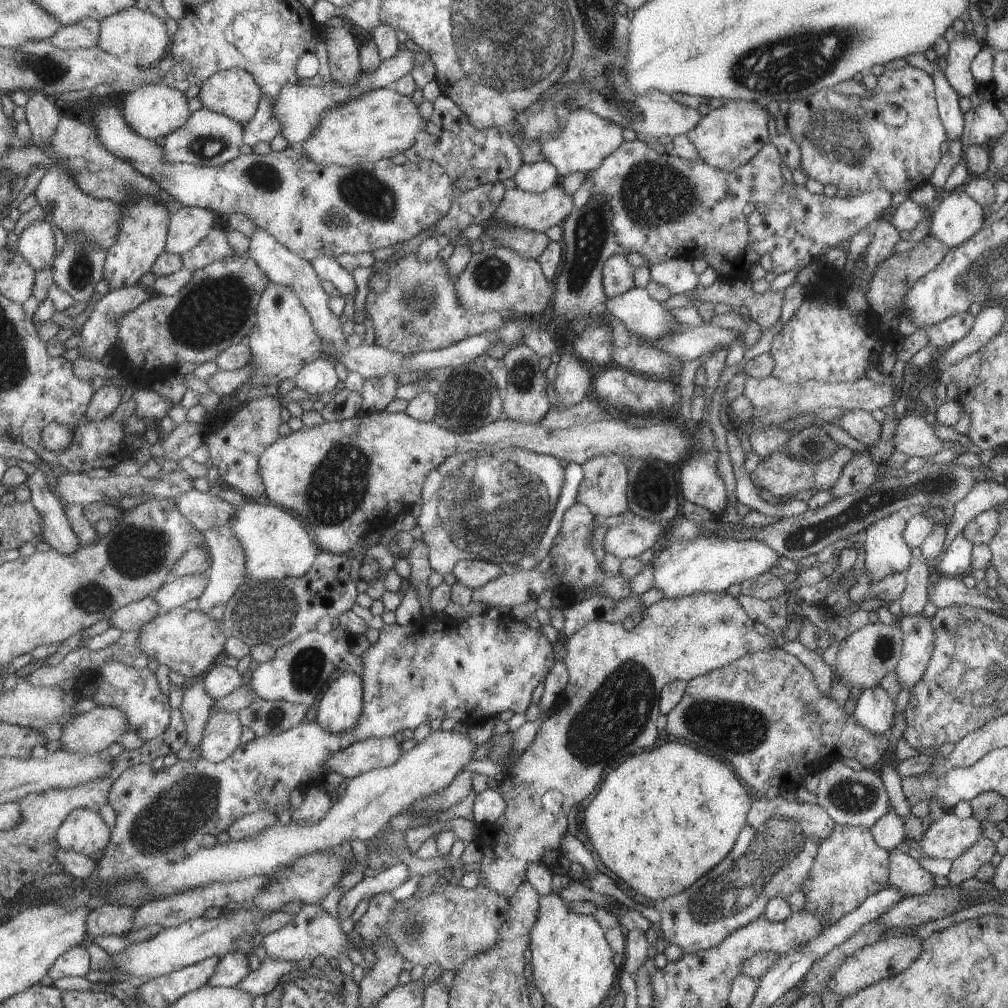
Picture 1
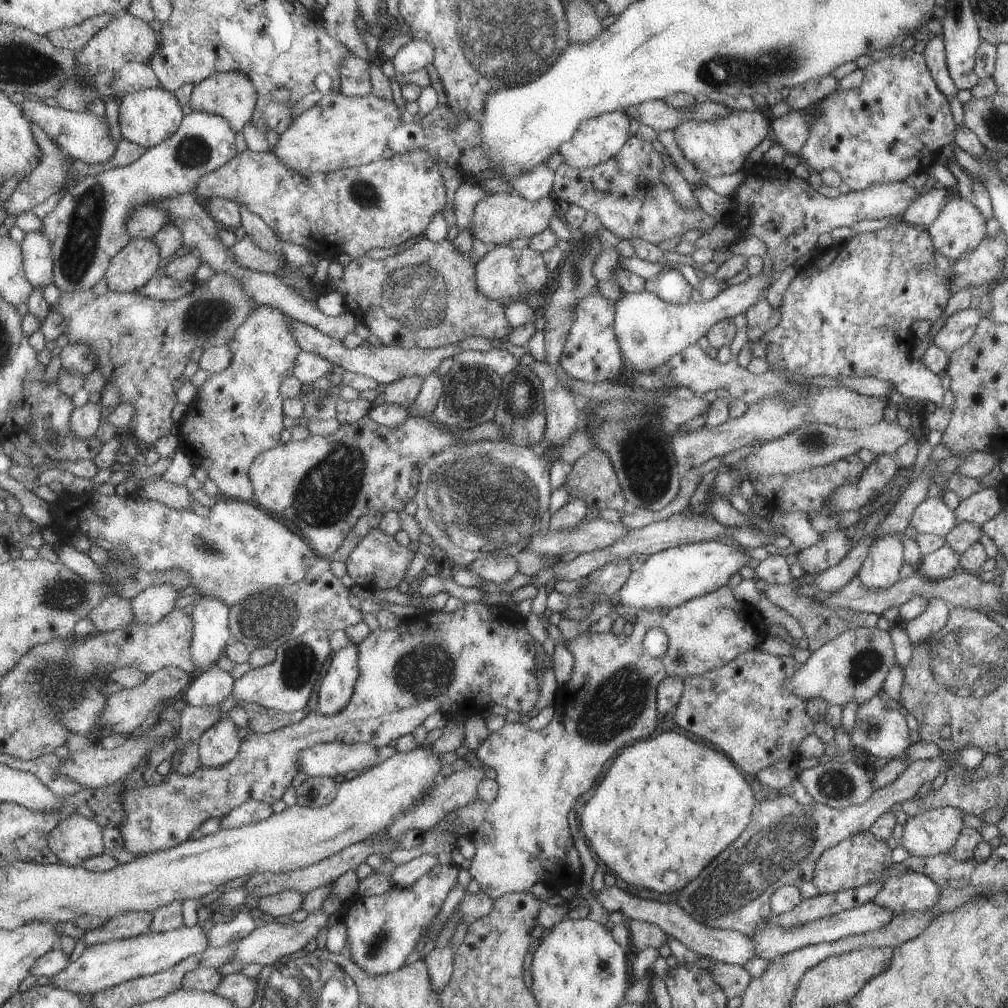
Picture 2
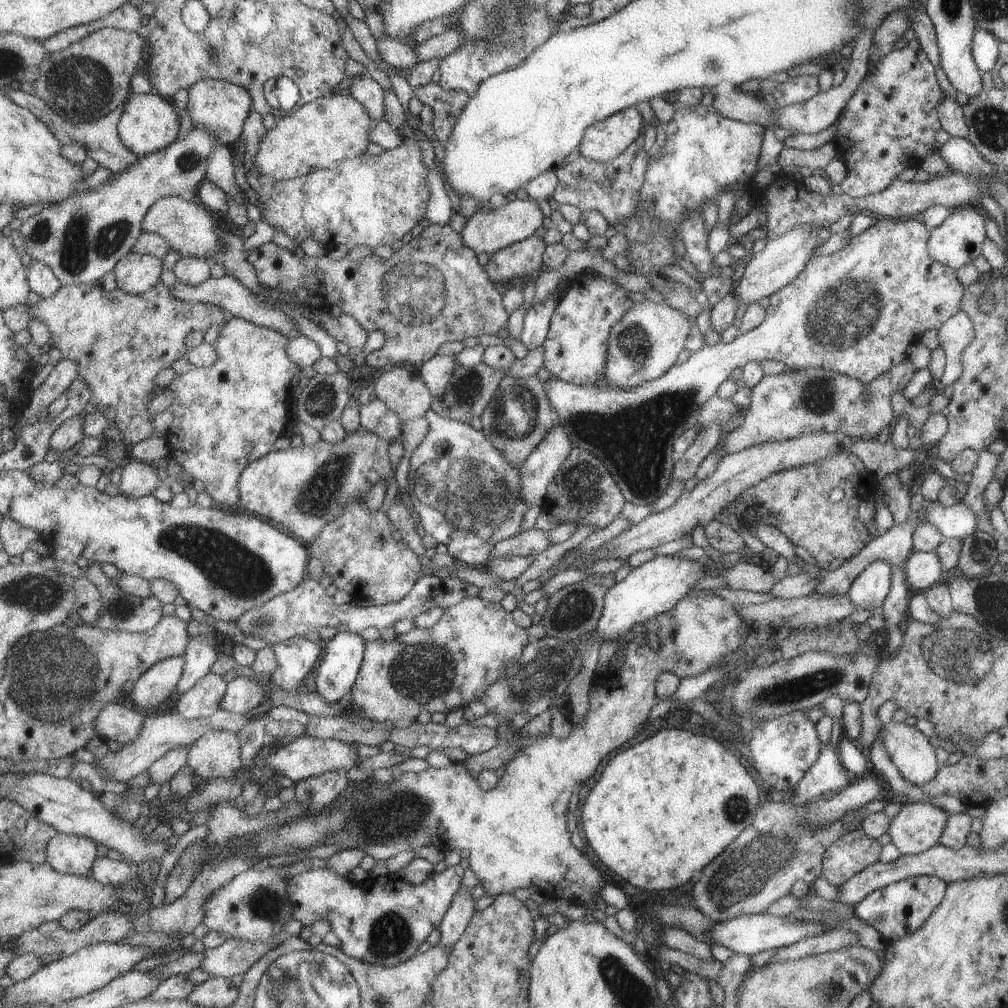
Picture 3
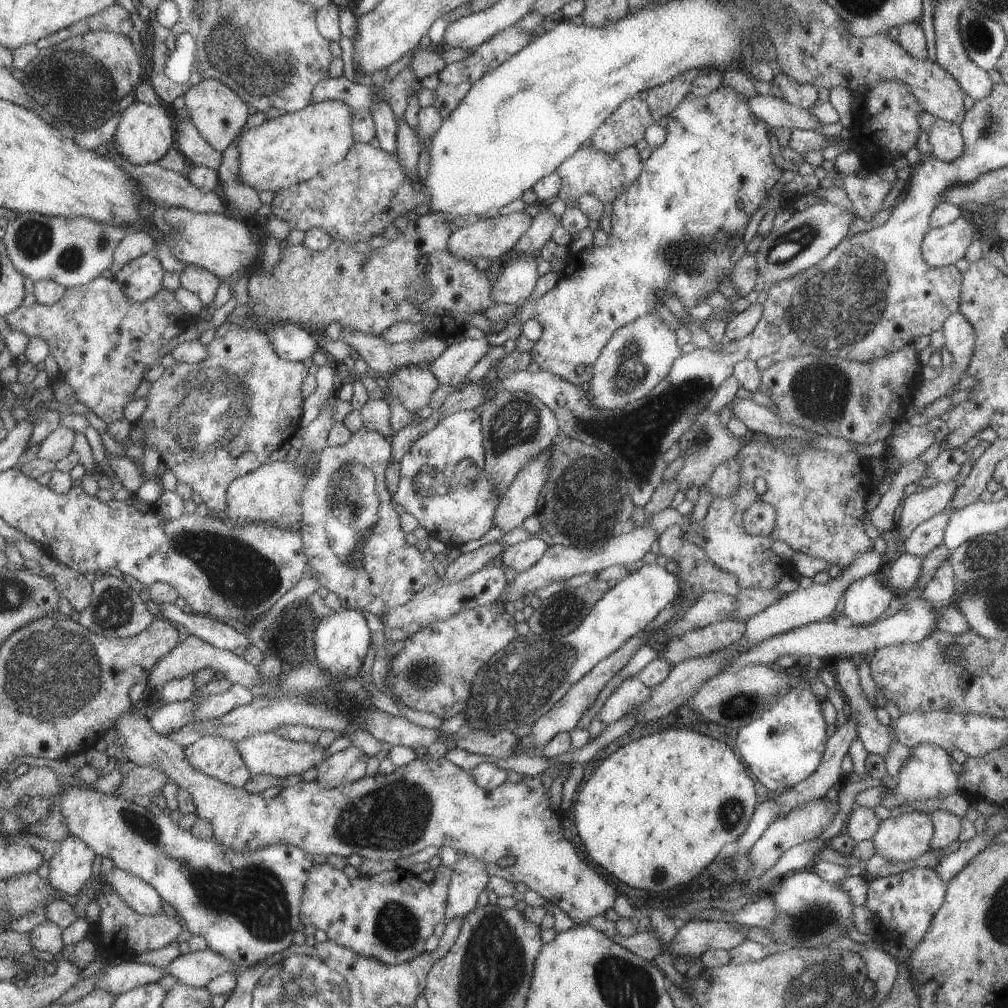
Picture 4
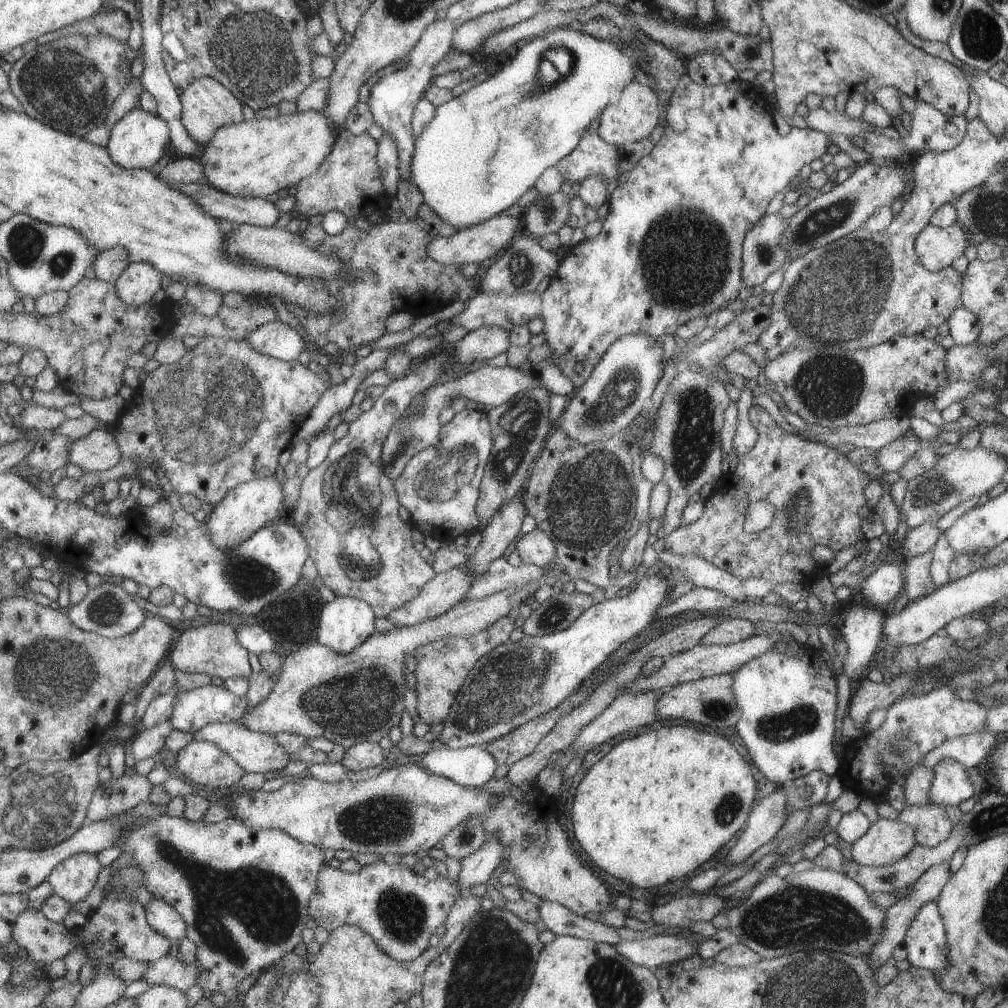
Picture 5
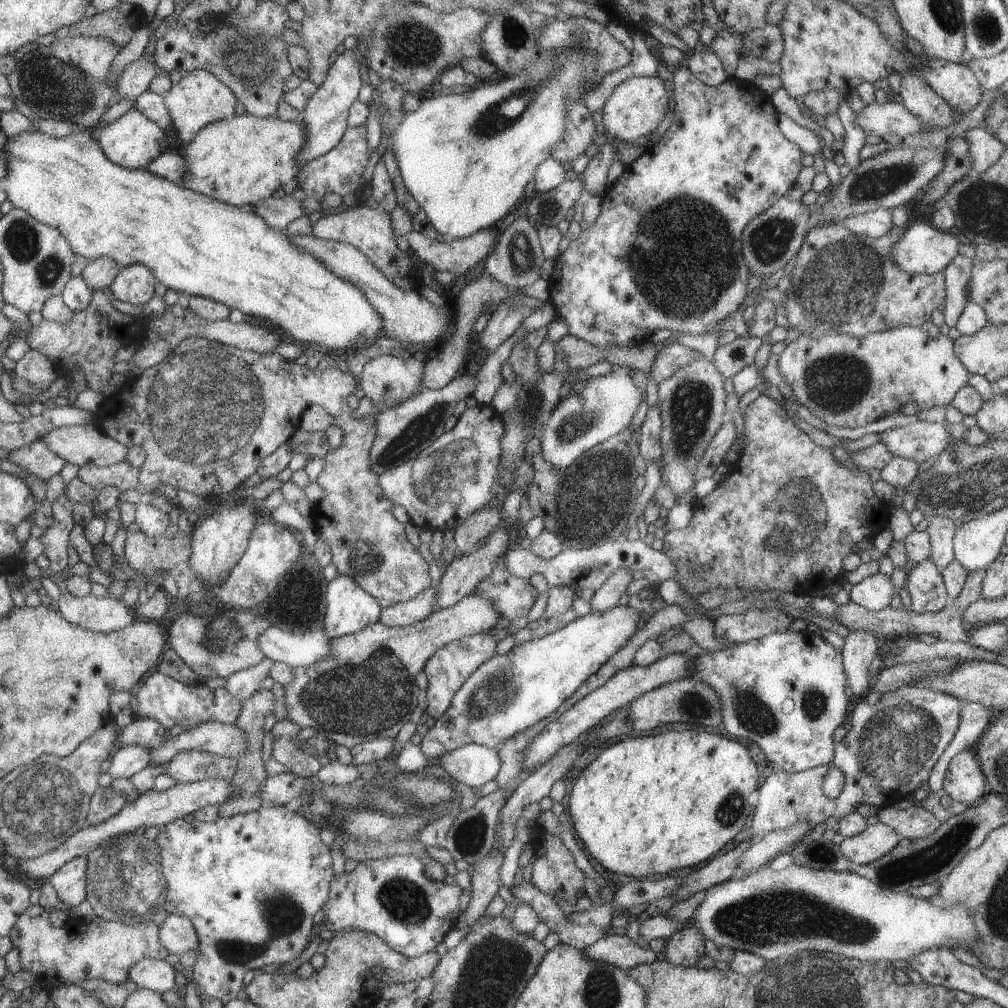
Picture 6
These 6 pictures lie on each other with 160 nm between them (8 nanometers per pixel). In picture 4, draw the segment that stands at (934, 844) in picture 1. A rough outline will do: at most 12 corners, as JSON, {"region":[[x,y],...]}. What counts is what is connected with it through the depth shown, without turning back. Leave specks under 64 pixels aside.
{"region":[[927,813],[880,821],[872,836],[887,861],[913,860],[930,848]]}

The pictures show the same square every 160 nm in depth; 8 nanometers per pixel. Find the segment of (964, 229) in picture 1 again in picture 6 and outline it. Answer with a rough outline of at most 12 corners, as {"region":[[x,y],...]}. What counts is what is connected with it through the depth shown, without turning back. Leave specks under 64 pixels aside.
{"region":[[918,219],[891,244],[891,262],[909,276],[946,268],[959,244]]}

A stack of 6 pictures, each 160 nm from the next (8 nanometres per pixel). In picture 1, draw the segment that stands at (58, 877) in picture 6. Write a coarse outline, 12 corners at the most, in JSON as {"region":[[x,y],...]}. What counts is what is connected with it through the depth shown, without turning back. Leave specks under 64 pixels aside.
{"region":[[75,809],[58,830],[61,849],[91,856],[112,830],[93,809]]}

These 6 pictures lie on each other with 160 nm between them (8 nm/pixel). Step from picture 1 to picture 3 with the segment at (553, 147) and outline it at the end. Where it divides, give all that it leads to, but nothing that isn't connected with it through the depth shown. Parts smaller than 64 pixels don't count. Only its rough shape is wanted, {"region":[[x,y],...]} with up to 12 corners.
{"region":[[627,107],[590,124],[580,156],[600,163],[637,138],[642,123]]}

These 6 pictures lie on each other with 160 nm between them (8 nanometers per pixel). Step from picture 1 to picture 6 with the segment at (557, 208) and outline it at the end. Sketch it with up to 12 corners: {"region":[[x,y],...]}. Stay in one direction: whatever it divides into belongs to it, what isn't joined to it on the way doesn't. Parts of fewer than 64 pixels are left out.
{"region":[[494,230],[437,242],[406,235],[419,263],[455,276],[487,256]]}

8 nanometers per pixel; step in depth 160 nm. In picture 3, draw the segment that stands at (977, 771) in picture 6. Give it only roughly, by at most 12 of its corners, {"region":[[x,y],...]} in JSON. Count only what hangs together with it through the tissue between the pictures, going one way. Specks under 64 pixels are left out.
{"region":[[892,720],[881,744],[903,779],[921,786],[941,764],[923,733]]}

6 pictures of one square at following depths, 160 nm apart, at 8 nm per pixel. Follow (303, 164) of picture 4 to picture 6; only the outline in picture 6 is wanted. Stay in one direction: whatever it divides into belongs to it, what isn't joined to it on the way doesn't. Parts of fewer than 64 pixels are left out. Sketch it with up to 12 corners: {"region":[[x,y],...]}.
{"region":[[244,113],[185,148],[179,184],[235,207],[298,175],[305,132]]}

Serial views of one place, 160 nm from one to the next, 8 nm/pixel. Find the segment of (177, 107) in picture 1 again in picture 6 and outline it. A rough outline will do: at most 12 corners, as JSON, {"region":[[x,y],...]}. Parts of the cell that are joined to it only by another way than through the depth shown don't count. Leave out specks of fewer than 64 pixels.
{"region":[[134,106],[105,126],[105,156],[145,169],[167,151],[167,130]]}

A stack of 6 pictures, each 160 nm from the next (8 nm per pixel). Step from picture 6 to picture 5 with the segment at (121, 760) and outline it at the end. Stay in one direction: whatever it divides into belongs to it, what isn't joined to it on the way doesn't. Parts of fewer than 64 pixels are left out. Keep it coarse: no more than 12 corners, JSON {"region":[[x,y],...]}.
{"region":[[171,720],[140,730],[131,746],[138,762],[155,758],[171,734]]}

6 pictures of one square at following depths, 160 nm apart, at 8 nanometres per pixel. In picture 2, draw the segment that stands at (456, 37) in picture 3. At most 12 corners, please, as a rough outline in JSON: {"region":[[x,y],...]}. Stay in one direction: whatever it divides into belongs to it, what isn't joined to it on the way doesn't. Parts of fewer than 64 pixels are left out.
{"region":[[411,39],[396,50],[395,74],[404,75],[431,64],[434,48]]}

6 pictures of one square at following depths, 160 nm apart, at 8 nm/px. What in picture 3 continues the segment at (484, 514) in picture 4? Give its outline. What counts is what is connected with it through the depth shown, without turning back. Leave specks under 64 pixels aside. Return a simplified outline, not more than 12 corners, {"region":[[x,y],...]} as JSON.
{"region":[[429,409],[407,495],[455,562],[517,535],[519,467]]}

